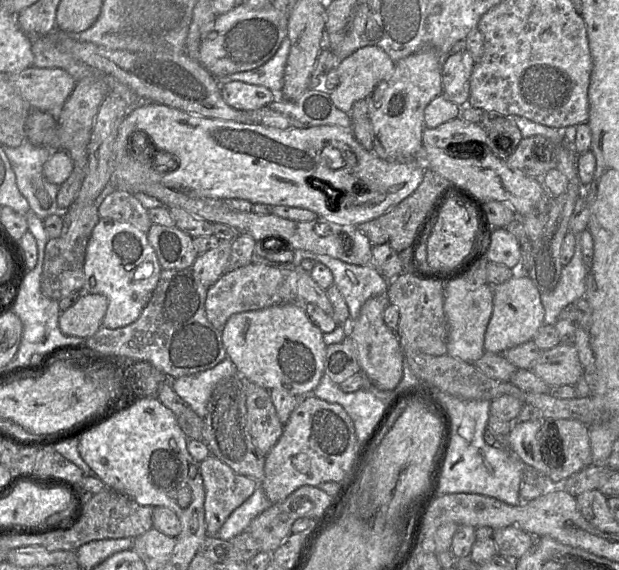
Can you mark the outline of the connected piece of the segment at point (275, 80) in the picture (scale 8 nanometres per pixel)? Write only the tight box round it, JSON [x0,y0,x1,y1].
[223,37,290,96]

